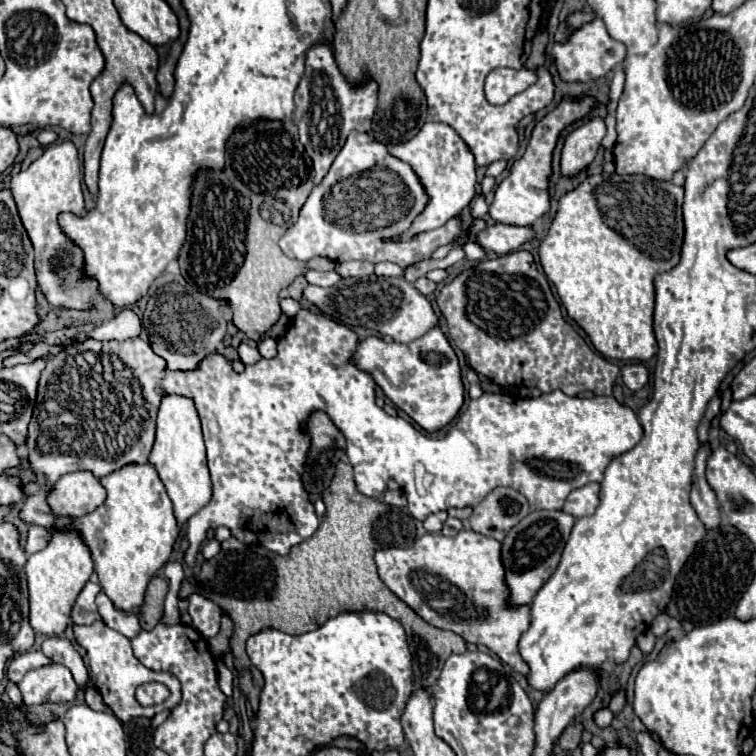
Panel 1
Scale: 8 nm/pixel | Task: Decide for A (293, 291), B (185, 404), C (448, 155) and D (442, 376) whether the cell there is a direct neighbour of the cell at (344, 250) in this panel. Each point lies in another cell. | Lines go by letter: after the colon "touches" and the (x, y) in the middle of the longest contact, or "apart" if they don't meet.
A: apart
B: apart
C: touches (425, 206)
D: apart

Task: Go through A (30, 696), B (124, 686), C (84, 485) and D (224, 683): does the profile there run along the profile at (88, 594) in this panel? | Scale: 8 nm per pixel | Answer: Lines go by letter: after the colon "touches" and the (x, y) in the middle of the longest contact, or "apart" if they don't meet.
A: apart
B: touches (87, 624)
C: apart
D: apart

